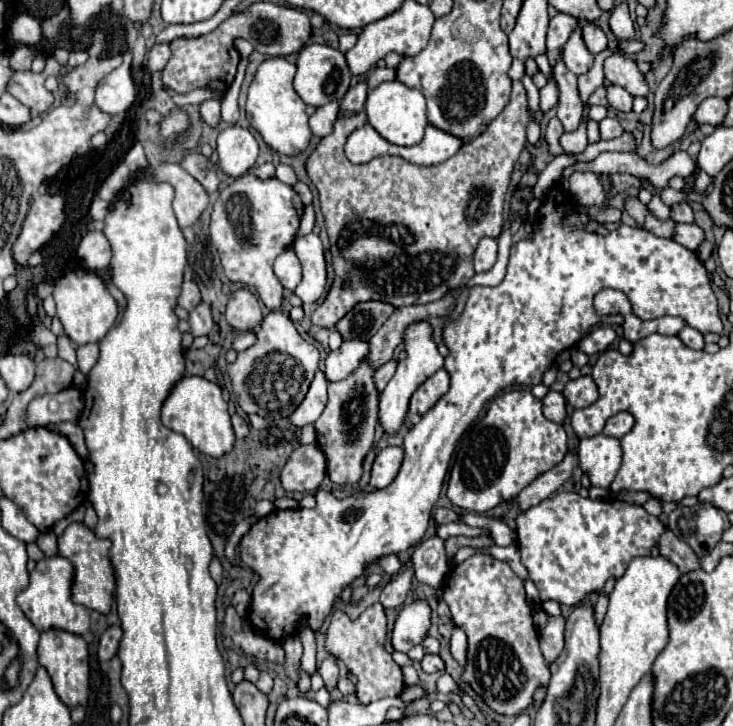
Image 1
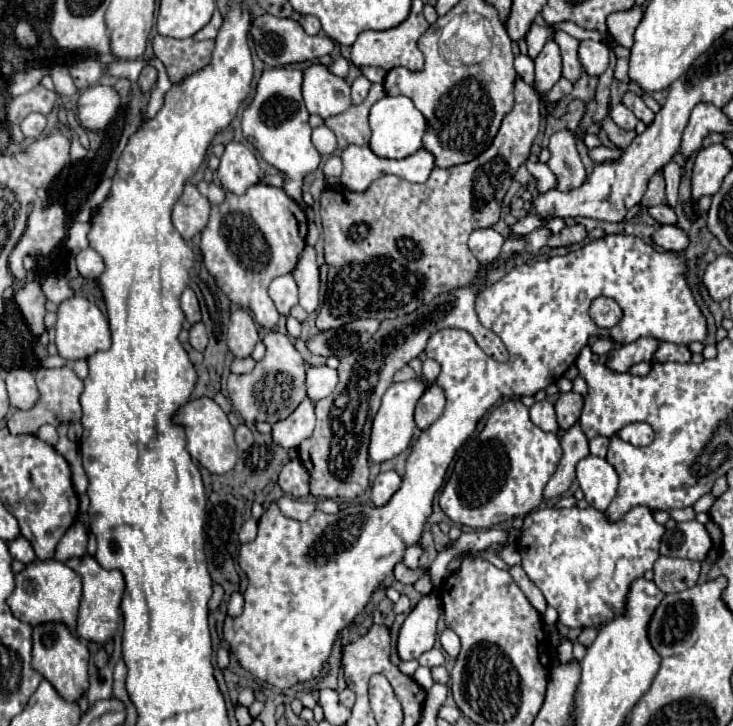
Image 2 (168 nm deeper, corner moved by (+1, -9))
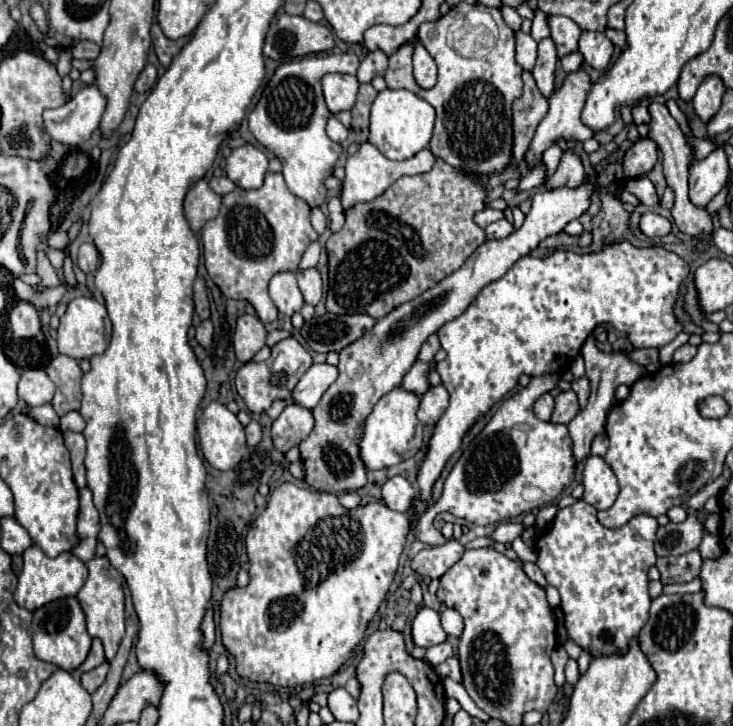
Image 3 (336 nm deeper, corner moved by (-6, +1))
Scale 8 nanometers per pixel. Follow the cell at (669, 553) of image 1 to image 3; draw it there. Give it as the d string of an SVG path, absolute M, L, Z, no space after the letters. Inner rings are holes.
M697 550L683 556L667 556L657 560L657 570L661 574L661 584L683 584L699 576L703 558Z

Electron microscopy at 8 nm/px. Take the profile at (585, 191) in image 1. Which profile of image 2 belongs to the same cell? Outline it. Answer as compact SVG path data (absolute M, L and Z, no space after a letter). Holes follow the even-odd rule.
M564 128L556 134L552 134L548 148L552 152L552 158L548 160L548 168L558 178L558 190L570 192L574 188L580 188L588 176L584 172L578 152L576 152L574 132Z

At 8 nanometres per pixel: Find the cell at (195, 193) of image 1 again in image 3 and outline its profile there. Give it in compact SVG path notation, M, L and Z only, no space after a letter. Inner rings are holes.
M199 180L185 196L185 218L193 232L199 232L205 222L219 214L221 196L215 194L205 180Z

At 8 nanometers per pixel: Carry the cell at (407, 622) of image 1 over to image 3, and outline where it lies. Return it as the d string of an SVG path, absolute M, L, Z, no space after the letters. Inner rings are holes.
M421 608L413 620L413 642L415 646L431 648L447 640L447 634L439 622L439 614L433 608Z

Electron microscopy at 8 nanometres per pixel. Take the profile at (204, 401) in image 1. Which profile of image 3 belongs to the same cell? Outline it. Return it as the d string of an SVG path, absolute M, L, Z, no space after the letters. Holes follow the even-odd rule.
M211 402L197 420L199 448L205 460L215 470L235 468L247 452L245 432L241 422L227 406Z

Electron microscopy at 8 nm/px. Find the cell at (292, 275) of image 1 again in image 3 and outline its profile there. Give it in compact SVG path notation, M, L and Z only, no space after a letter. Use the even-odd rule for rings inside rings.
M281 272L279 276L273 276L269 282L269 296L285 316L293 316L303 306L303 294L297 286L295 272Z

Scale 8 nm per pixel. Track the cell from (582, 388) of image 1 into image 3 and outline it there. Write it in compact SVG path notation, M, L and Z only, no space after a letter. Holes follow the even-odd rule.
M573 390L561 392L555 398L555 410L551 414L551 422L559 422L559 424L569 424L579 412L579 404L577 404L577 394Z

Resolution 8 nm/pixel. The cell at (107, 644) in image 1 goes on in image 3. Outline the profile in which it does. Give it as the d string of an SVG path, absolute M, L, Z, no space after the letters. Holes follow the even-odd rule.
M93 640L93 646L91 646L91 652L89 656L85 658L85 662L73 670L73 676L79 678L83 672L89 672L93 668L97 668L101 662L105 662L105 656L103 656L103 646L99 644L99 640Z

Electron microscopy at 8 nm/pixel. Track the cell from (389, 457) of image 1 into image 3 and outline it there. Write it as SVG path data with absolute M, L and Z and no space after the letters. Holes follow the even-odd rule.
M403 476L389 478L383 486L383 502L395 512L411 510L415 498L417 498L415 488Z

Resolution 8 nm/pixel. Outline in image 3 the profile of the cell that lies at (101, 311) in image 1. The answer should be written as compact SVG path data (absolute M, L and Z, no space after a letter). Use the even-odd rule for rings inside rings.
M75 298L69 302L65 316L57 328L57 344L59 354L67 354L75 360L91 358L95 354L103 354L111 340L111 320L103 304L93 298Z

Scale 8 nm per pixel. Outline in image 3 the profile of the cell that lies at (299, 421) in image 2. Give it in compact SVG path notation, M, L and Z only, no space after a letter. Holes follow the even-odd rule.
M289 404L271 426L273 446L285 454L289 452L289 448L305 440L311 428L313 428L311 410L299 408L299 404Z

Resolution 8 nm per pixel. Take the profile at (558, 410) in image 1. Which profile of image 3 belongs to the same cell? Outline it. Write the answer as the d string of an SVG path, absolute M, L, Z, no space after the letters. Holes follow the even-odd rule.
M543 394L543 396L533 404L535 416L537 416L539 420L549 420L553 408L555 408L555 402L553 402L553 396L551 396L551 394Z

